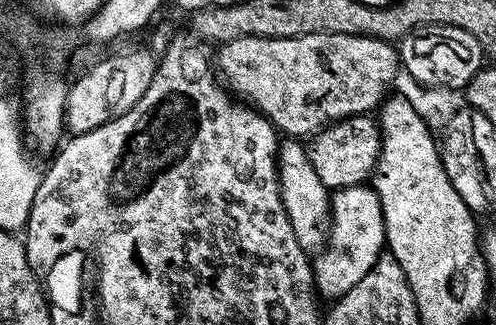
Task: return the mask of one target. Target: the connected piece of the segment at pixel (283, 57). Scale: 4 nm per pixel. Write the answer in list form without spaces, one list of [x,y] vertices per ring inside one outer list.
[[[311,33],[286,39],[239,37],[239,41],[216,48],[215,67],[224,86],[238,100],[267,116],[282,136],[312,137],[331,123],[376,112],[394,90],[397,71],[399,75],[399,51],[390,40],[347,33]]]

